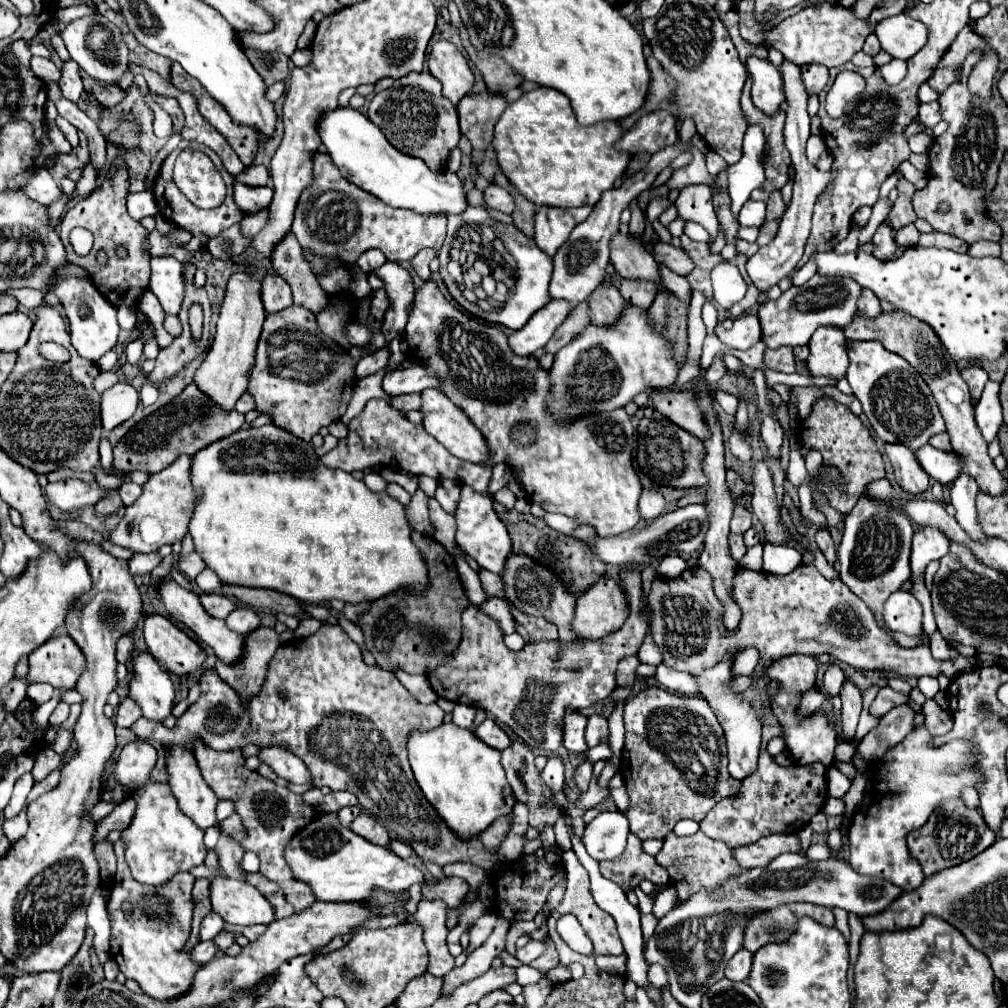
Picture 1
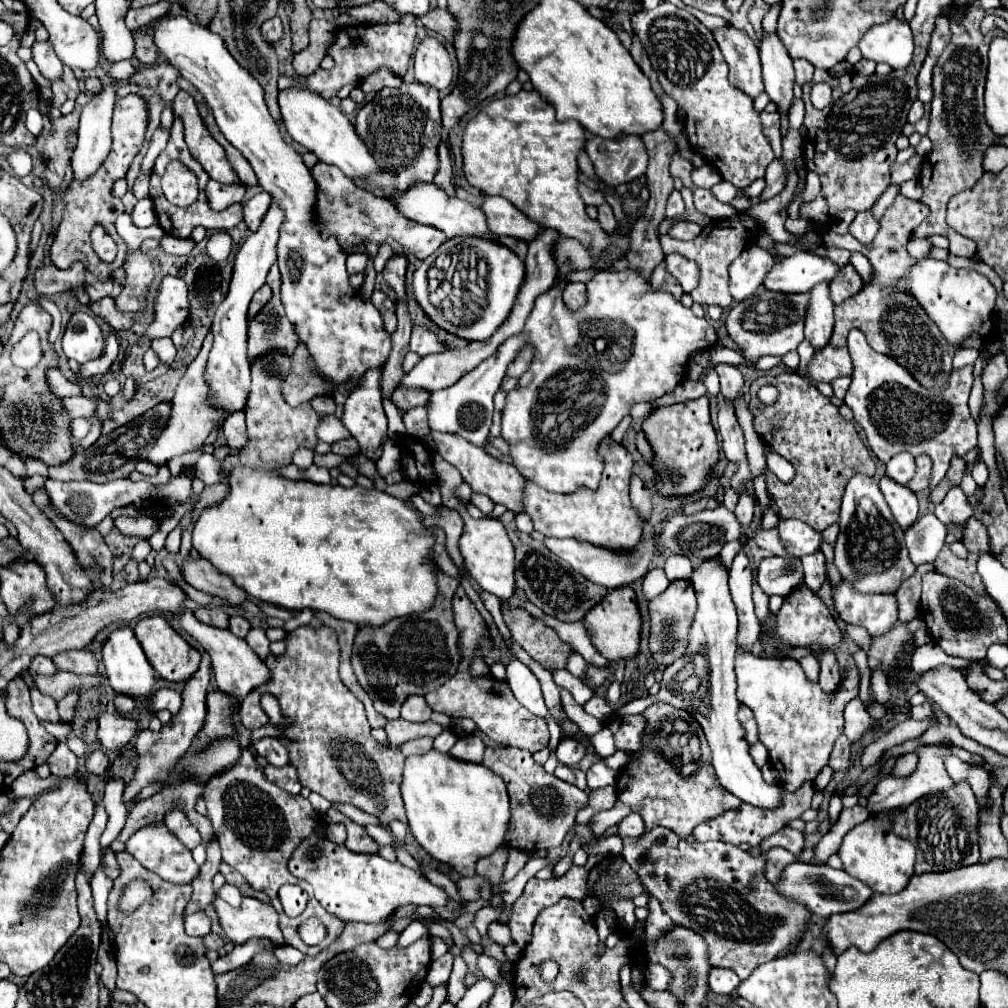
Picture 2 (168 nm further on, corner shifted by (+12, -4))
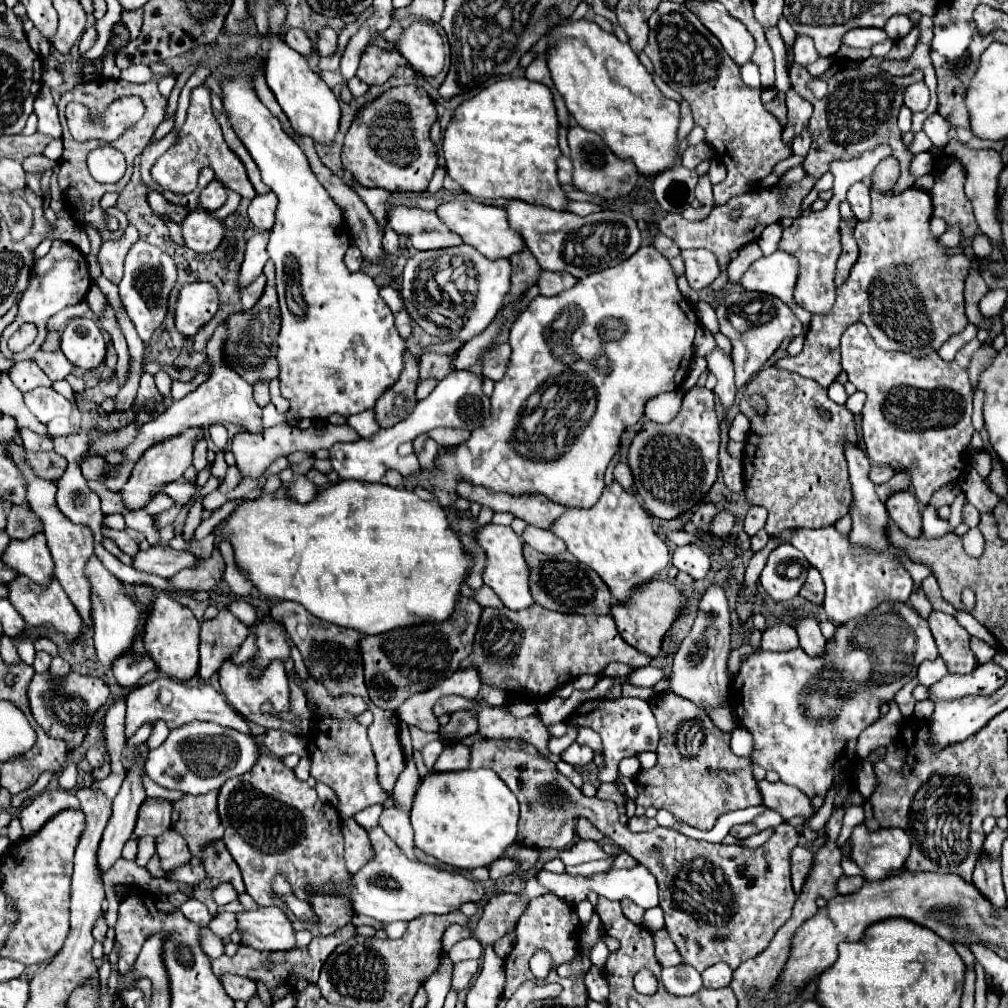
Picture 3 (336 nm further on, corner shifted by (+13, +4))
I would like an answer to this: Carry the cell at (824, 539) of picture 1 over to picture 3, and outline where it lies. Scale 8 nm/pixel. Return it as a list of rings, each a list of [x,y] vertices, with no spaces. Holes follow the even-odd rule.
[[[814,568],[808,570],[808,578],[800,590],[800,596],[814,602],[814,604],[822,604],[824,602],[824,584],[822,584],[822,576],[818,576],[818,572],[814,572]]]

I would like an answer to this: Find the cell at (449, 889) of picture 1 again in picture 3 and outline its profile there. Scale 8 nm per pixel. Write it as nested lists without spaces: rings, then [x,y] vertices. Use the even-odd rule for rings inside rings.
[[[346,924],[344,928],[340,928],[338,932],[334,932],[334,934],[330,934],[330,936],[312,938],[310,946],[306,946],[306,948],[302,948],[302,950],[296,948],[294,952],[258,952],[258,950],[254,950],[254,948],[250,948],[250,946],[242,946],[242,944],[240,944],[240,948],[238,948],[238,952],[236,952],[234,956],[226,956],[226,954],[224,954],[224,956],[212,960],[212,972],[214,972],[216,976],[222,976],[224,972],[230,972],[230,974],[246,976],[246,978],[250,978],[250,980],[262,980],[262,982],[268,986],[268,990],[270,990],[270,994],[272,994],[272,998],[274,998],[274,1002],[276,1002],[276,1000],[284,998],[284,996],[288,994],[288,990],[290,990],[290,992],[296,990],[296,980],[298,980],[298,978],[306,978],[308,982],[314,984],[314,982],[318,980],[320,968],[322,968],[322,964],[326,962],[326,958],[330,956],[330,952],[332,952],[338,944],[342,944],[342,942],[354,938],[354,936],[356,936],[354,924]]]

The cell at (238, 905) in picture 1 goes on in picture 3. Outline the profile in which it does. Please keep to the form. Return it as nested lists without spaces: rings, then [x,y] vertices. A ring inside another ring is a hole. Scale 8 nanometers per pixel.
[[[258,908],[254,912],[246,910],[238,914],[238,930],[242,932],[242,944],[252,946],[262,952],[278,952],[278,950],[292,950],[296,948],[294,928],[288,916],[280,908]]]

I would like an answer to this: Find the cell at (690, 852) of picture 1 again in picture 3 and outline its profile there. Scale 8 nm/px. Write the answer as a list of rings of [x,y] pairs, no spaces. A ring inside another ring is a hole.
[[[476,740],[470,746],[470,770],[490,768],[500,780],[516,794],[520,802],[520,822],[518,822],[518,844],[528,848],[564,848],[572,844],[572,828],[578,818],[588,818],[604,836],[608,836],[616,846],[626,850],[630,856],[638,860],[638,864],[646,866],[658,880],[660,888],[660,908],[666,916],[666,930],[676,944],[678,952],[686,960],[686,964],[694,966],[698,972],[710,968],[716,962],[726,962],[732,970],[736,970],[744,960],[758,956],[764,952],[774,938],[776,930],[786,924],[792,916],[792,908],[796,902],[796,894],[790,884],[790,854],[798,846],[798,832],[790,824],[782,822],[774,828],[774,834],[756,850],[732,844],[712,844],[698,842],[686,838],[680,832],[666,830],[662,826],[634,834],[626,826],[618,822],[618,808],[614,802],[586,798],[580,788],[570,784],[566,776],[562,776],[552,760],[542,756],[534,746],[522,740]]]

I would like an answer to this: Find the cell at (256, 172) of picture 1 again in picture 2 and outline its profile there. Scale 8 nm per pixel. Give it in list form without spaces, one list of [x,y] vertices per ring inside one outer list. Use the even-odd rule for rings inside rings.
[[[209,180],[207,184],[207,198],[213,210],[223,210],[235,202],[243,202],[245,196],[245,184],[233,182],[233,184],[221,184],[215,180]]]

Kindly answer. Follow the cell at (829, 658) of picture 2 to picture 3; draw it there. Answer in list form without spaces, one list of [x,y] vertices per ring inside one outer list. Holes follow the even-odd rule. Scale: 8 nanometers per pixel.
[[[800,616],[794,620],[794,630],[798,632],[798,640],[800,640],[800,648],[810,654],[810,656],[818,656],[824,652],[826,648],[826,638],[820,632],[820,626],[814,618],[810,616]]]

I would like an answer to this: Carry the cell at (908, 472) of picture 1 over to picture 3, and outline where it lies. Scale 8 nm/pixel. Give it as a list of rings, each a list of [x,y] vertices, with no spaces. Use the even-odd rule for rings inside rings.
[[[896,492],[886,500],[888,516],[898,524],[898,528],[910,538],[918,538],[922,534],[922,516],[918,510],[918,502],[908,492]]]

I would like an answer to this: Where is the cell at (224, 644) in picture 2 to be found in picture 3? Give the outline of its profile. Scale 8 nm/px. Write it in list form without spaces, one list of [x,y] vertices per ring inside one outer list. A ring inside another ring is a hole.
[[[226,660],[218,672],[220,676],[220,688],[222,688],[222,694],[226,696],[226,700],[230,702],[230,706],[242,714],[246,720],[266,728],[266,730],[282,730],[282,732],[290,732],[290,734],[298,734],[298,726],[294,726],[292,722],[286,722],[282,720],[282,714],[290,712],[290,688],[288,688],[288,678],[286,678],[286,672],[284,672],[284,664],[270,664],[270,668],[258,678],[254,680],[252,676],[248,676],[248,668],[250,668],[250,662],[242,664],[242,666],[234,666],[230,660]],[[264,702],[270,702],[272,708],[268,712],[262,712],[262,704]]]

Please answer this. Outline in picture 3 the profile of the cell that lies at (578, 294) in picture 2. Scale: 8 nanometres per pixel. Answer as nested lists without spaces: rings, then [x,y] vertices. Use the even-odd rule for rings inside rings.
[[[540,272],[540,278],[536,282],[536,286],[540,288],[542,296],[556,296],[558,292],[574,286],[574,276],[566,274],[566,272]]]

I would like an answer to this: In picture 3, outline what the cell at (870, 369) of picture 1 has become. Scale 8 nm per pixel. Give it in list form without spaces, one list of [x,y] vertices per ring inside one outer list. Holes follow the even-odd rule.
[[[862,322],[852,324],[842,336],[842,368],[848,374],[848,380],[856,386],[856,390],[866,392],[868,396],[862,410],[862,438],[866,454],[878,466],[890,464],[894,468],[910,470],[914,494],[924,506],[930,502],[936,490],[940,490],[948,482],[956,482],[968,468],[966,450],[974,434],[970,422],[974,392],[966,368],[972,358],[972,352],[978,348],[980,342],[974,338],[958,350],[952,362],[944,362],[942,358],[938,358],[936,352],[922,358],[916,358],[910,352],[886,352],[876,346],[874,338]]]

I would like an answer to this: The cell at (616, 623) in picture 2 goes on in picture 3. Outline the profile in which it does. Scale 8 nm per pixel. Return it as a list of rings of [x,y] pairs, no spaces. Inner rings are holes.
[[[652,580],[650,584],[646,584],[646,588],[638,588],[638,592],[634,592],[634,600],[630,602],[630,608],[618,608],[618,604],[614,604],[612,616],[616,620],[620,636],[636,650],[642,650],[654,658],[660,654],[660,646],[666,634],[670,632],[672,624],[682,614],[686,604],[688,604],[688,598],[678,586],[662,580]]]

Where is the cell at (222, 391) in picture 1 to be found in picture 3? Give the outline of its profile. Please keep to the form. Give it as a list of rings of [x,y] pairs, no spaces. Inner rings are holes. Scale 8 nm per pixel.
[[[190,428],[182,436],[178,436],[178,440],[166,440],[166,444],[158,444],[158,448],[150,448],[150,452],[146,452],[142,460],[138,460],[134,468],[134,476],[126,482],[126,488],[122,488],[120,492],[124,508],[142,510],[156,494],[160,494],[160,486],[178,480],[184,474],[184,470],[192,464],[192,446],[202,436],[204,436],[202,428]]]

